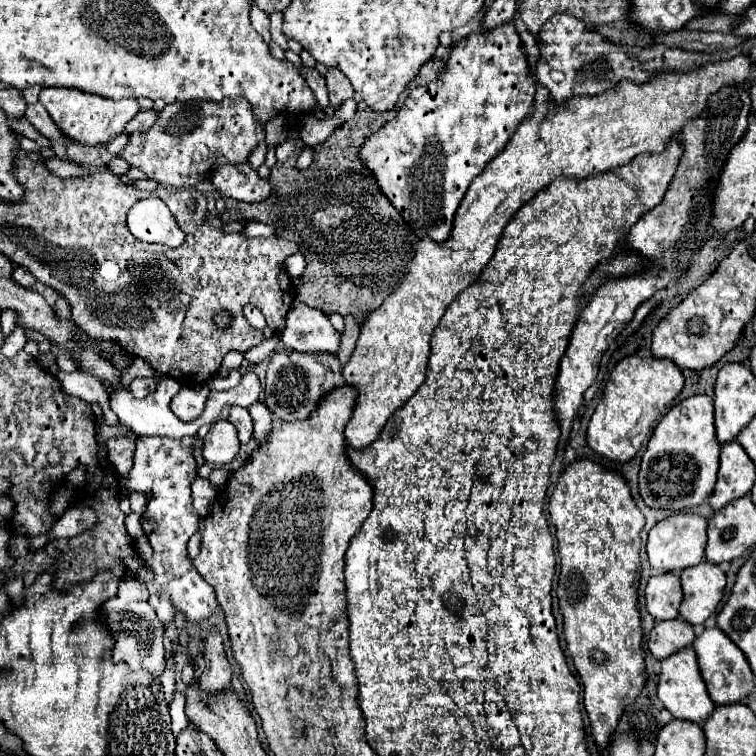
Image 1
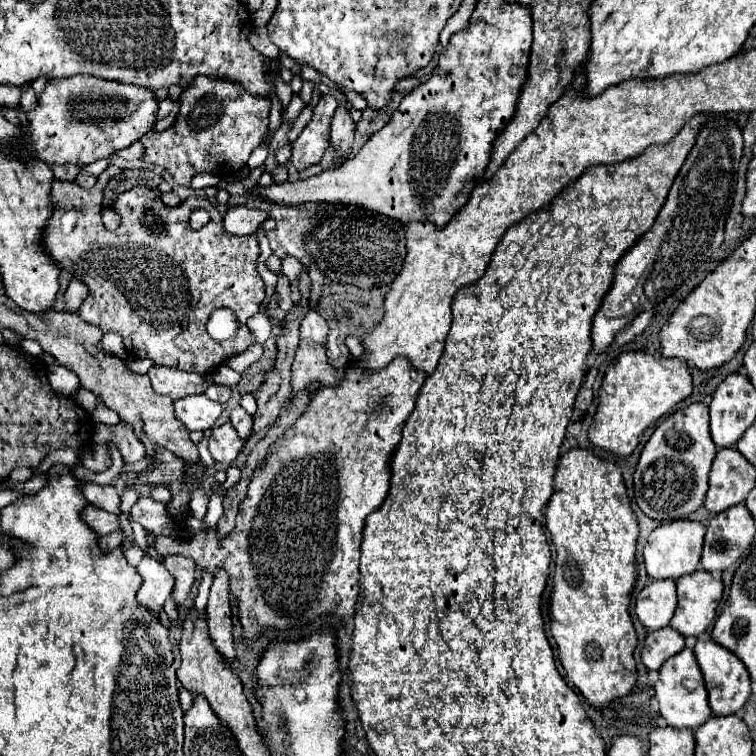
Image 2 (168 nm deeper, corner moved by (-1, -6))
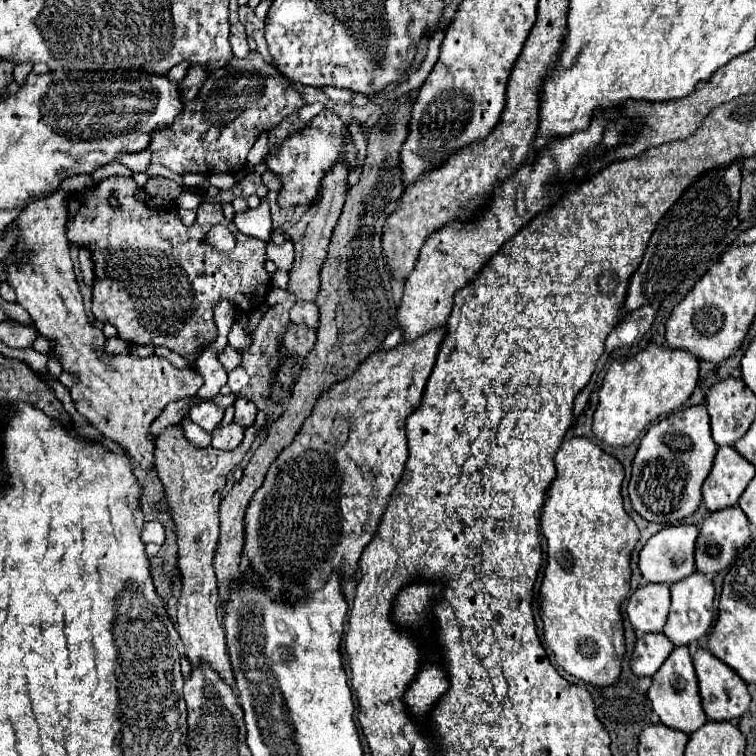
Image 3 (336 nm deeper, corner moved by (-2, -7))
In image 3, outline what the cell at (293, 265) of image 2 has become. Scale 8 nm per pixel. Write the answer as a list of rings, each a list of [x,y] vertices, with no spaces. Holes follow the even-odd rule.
[[[285,241],[283,245],[275,245],[275,243],[269,243],[267,245],[267,257],[277,265],[277,269],[283,269],[283,271],[289,271],[293,267],[293,241]]]

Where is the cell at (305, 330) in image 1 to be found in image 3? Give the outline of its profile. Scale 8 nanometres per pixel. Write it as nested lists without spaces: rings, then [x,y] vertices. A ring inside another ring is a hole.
[[[297,301],[291,309],[291,321],[295,325],[301,325],[301,327],[309,327],[309,329],[317,329],[317,323],[319,323],[319,315],[317,315],[317,307],[315,303],[303,303],[303,301]]]

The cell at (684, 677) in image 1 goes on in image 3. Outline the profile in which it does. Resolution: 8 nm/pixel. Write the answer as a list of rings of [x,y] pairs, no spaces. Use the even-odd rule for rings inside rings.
[[[675,647],[675,651],[667,657],[667,661],[661,665],[661,669],[651,677],[653,683],[647,691],[647,697],[651,699],[653,711],[661,717],[661,723],[683,731],[687,735],[691,735],[693,731],[697,731],[699,727],[705,725],[707,717],[703,715],[703,705],[701,705],[701,695],[699,695],[699,683],[695,677],[695,669],[691,663],[691,655],[689,655],[689,647]]]

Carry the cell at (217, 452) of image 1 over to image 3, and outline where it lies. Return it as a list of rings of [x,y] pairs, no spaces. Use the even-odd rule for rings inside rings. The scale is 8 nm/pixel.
[[[237,423],[219,427],[219,429],[215,429],[211,433],[211,437],[213,437],[211,445],[215,449],[221,449],[221,451],[233,451],[241,443],[241,439],[243,439],[243,431],[245,429],[241,425],[237,425]]]

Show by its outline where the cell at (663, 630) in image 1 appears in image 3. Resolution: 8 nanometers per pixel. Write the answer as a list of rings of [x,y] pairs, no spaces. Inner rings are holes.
[[[645,633],[637,639],[633,659],[631,659],[631,671],[635,675],[647,675],[651,677],[661,663],[673,653],[673,643],[665,639],[661,633]]]

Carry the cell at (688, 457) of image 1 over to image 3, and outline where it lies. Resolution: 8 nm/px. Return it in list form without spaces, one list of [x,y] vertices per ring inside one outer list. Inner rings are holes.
[[[705,405],[687,407],[661,419],[641,439],[633,459],[633,475],[629,481],[633,509],[643,519],[659,525],[673,525],[693,515],[701,503],[701,487],[709,475],[715,453],[717,445],[711,439],[709,413]]]

